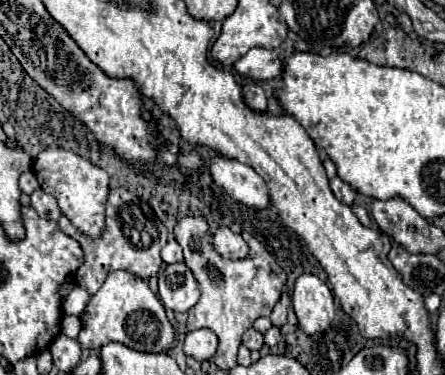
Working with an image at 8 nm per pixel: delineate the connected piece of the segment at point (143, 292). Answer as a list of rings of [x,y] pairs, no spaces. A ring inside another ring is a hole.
[[[115,270],[107,276],[97,294],[91,296],[85,312],[81,314],[83,330],[79,344],[87,350],[97,350],[109,342],[121,342],[139,352],[167,352],[175,340],[175,330],[165,314],[165,308],[149,284],[127,270]]]

